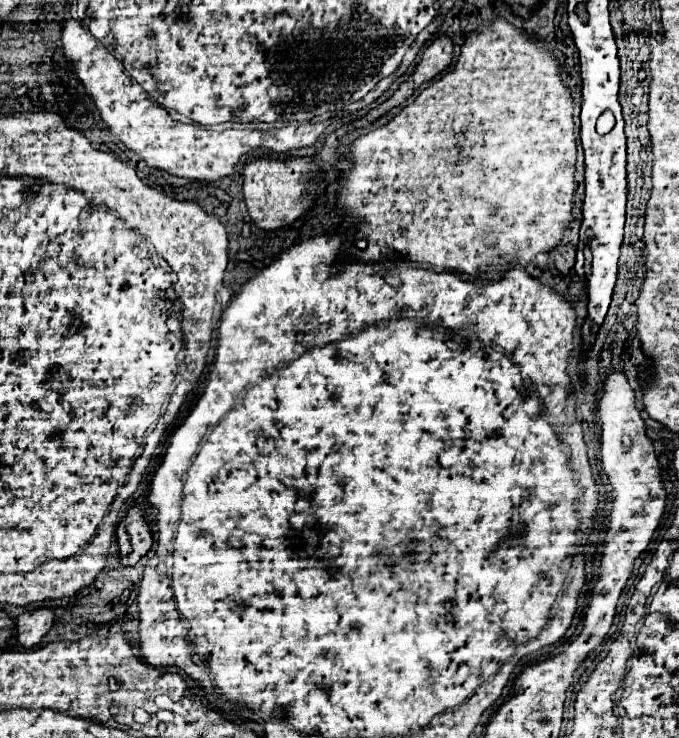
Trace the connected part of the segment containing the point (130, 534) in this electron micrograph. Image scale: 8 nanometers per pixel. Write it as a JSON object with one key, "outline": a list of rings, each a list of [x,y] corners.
{"outline":[[[134,505],[128,511],[126,519],[118,525],[116,539],[122,567],[136,565],[148,553],[148,549],[152,547],[152,535],[140,505]]]}

